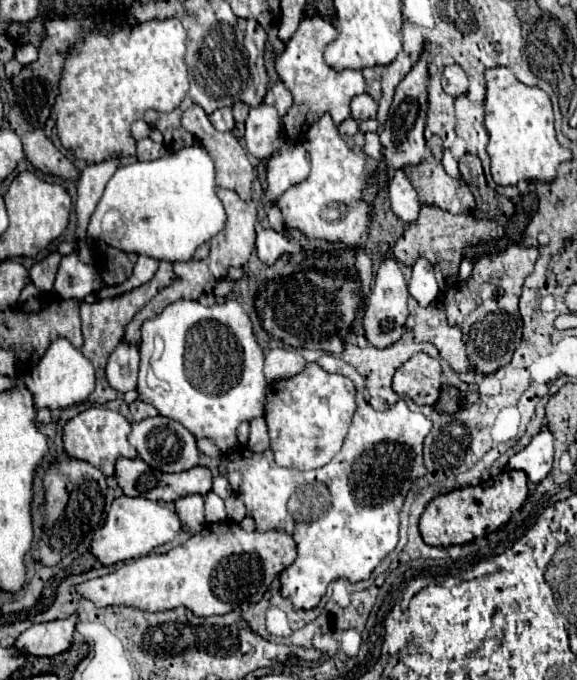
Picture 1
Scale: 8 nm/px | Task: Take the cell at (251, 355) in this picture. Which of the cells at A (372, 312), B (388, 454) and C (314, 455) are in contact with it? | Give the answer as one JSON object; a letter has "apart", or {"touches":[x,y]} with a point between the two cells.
{"A":"apart","B":{"touches":[230,449]},"C":{"touches":[264,400]}}

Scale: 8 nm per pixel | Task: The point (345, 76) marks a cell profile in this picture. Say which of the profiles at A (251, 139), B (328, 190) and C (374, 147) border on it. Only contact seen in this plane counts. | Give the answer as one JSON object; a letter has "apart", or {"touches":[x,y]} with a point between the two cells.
{"A":{"touches":[282,129]},"B":{"touches":[317,120]},"C":"apart"}

